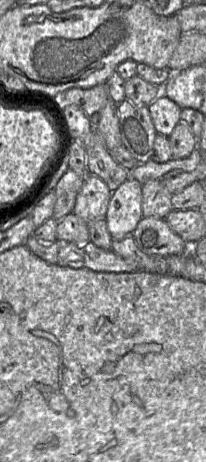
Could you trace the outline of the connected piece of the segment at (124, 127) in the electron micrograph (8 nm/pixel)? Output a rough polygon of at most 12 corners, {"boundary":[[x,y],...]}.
{"boundary":[[117,105],[123,145],[151,160],[157,131],[148,106]]}

